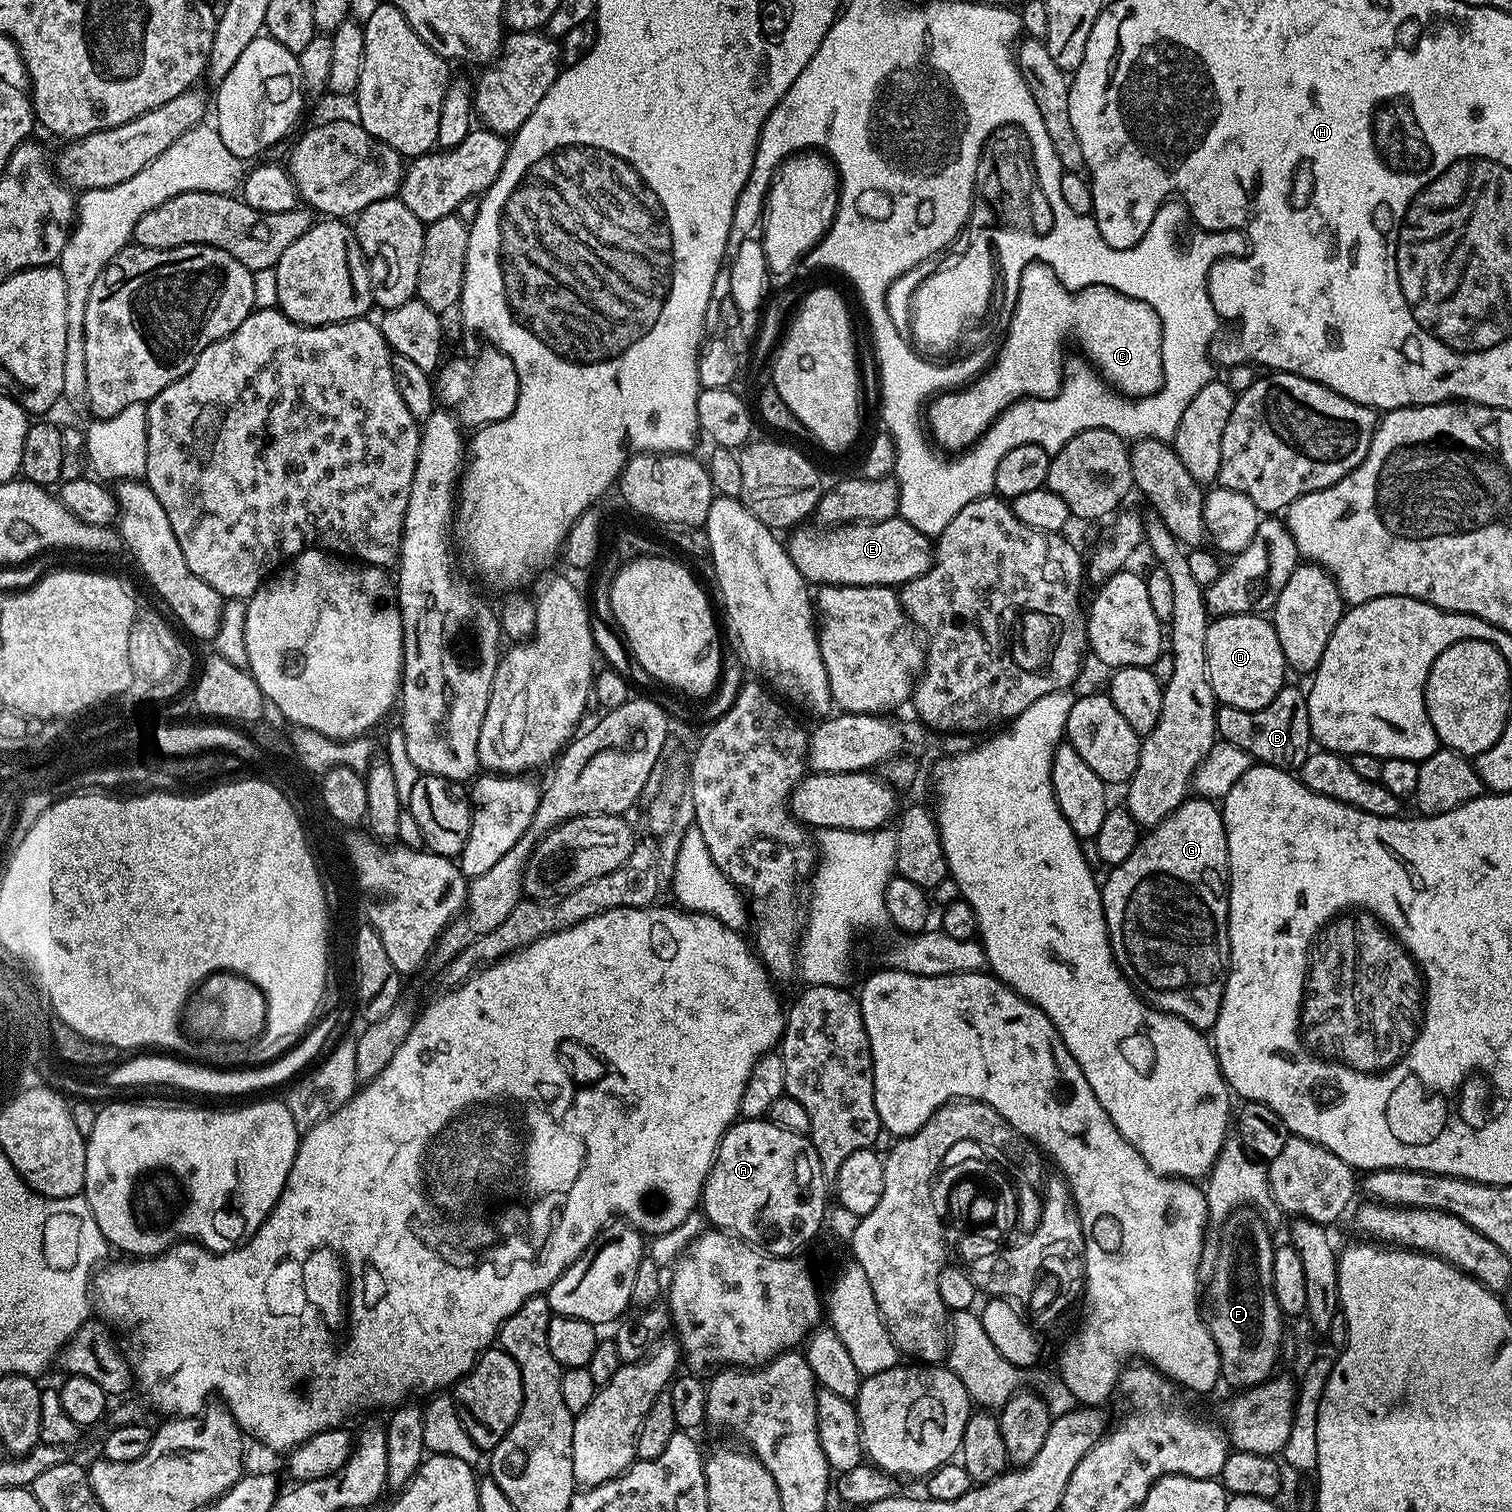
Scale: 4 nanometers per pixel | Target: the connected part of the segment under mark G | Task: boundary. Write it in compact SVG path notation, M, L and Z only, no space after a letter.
M1189 798L1181 802L1161 824L1147 829L1134 846L1126 862L1111 869L1108 881L1103 881L1100 897L1104 907L1104 917L1108 927L1108 941L1112 943L1112 953L1122 974L1132 983L1132 988L1146 1003L1160 1012L1169 1012L1190 1026L1201 1030L1211 1030L1220 1013L1220 1003L1224 993L1224 977L1228 971L1228 847L1226 846L1226 826L1223 811L1213 801L1203 798Z

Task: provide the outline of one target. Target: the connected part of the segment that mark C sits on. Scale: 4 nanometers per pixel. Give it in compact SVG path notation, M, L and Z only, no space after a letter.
M1028 264L1020 275L1012 319L1007 321L1003 341L989 368L967 386L941 391L927 405L926 428L931 439L941 449L959 453L971 448L1011 404L1025 398L1039 402L1057 396L1066 375L1064 343L1071 336L1088 355L1087 363L1119 395L1153 396L1164 387L1160 320L1146 302L1101 284L1073 290L1057 278L1054 269Z

